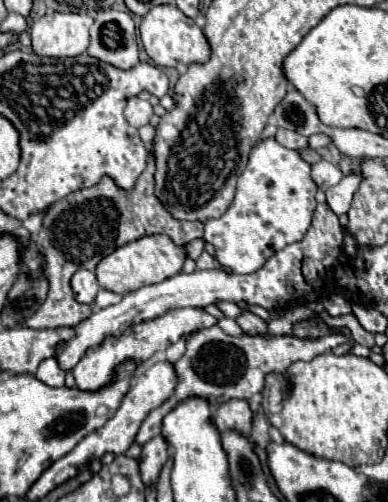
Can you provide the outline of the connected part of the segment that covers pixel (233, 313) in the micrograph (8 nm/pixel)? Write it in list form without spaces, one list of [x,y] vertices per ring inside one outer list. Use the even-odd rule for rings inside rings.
[[[217,301],[215,305],[219,307],[219,311],[223,311],[223,315],[227,315],[227,317],[231,317],[231,319],[237,319],[239,313],[241,313],[241,307],[237,307],[237,305],[231,303],[231,301]]]

